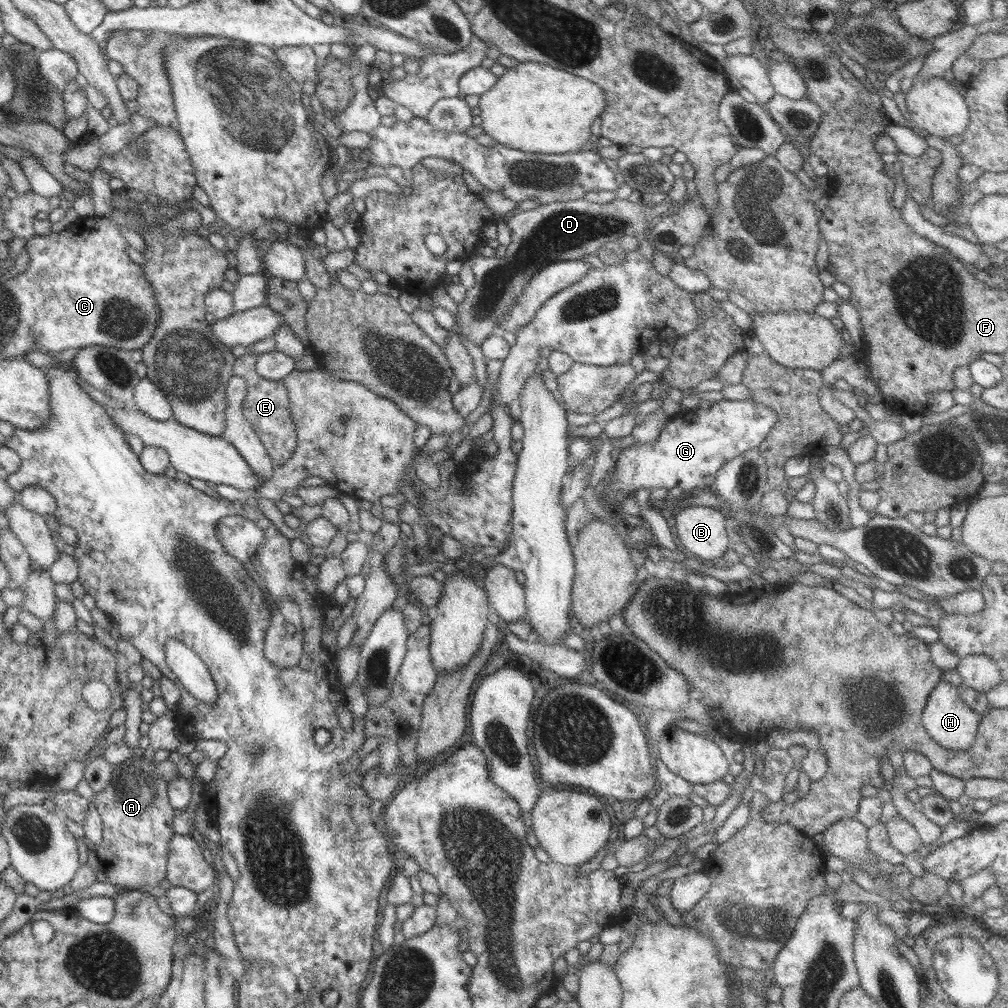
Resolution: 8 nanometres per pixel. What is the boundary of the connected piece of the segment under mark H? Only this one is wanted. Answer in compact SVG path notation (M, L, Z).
M939 679L935 687L931 689L925 706L923 707L920 722L929 738L950 751L967 751L975 733L978 730L980 716L967 706L966 702L957 694L957 687L949 685L943 679Z

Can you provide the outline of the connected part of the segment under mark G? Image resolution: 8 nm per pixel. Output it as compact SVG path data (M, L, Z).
M722 398L717 403L711 403L706 410L679 410L662 426L655 441L634 441L625 445L607 479L600 482L595 495L605 509L616 512L621 517L624 527L644 527L639 516L620 511L618 501L621 497L633 495L638 490L651 491L658 488L680 488L684 494L696 487L710 489L717 469L745 450L757 448L775 421L775 414L767 406L755 404L749 398Z

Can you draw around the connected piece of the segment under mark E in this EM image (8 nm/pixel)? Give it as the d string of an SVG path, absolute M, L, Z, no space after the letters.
M254 370L241 372L245 380L245 397L243 397L243 418L249 422L251 430L259 438L261 446L265 448L274 465L283 464L295 448L295 427L289 413L287 391L281 379L272 381L257 376Z

